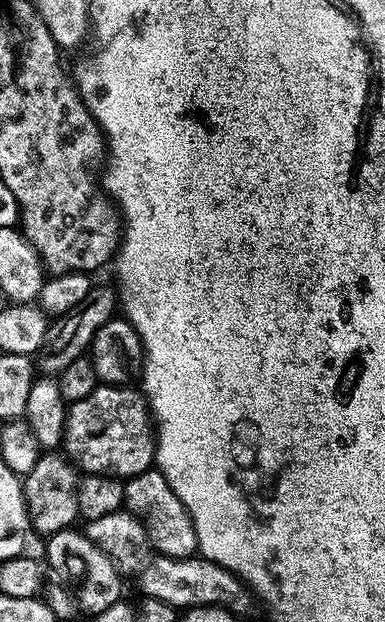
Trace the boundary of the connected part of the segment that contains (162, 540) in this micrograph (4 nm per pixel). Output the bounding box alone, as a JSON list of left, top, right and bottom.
[124,470,197,558]

